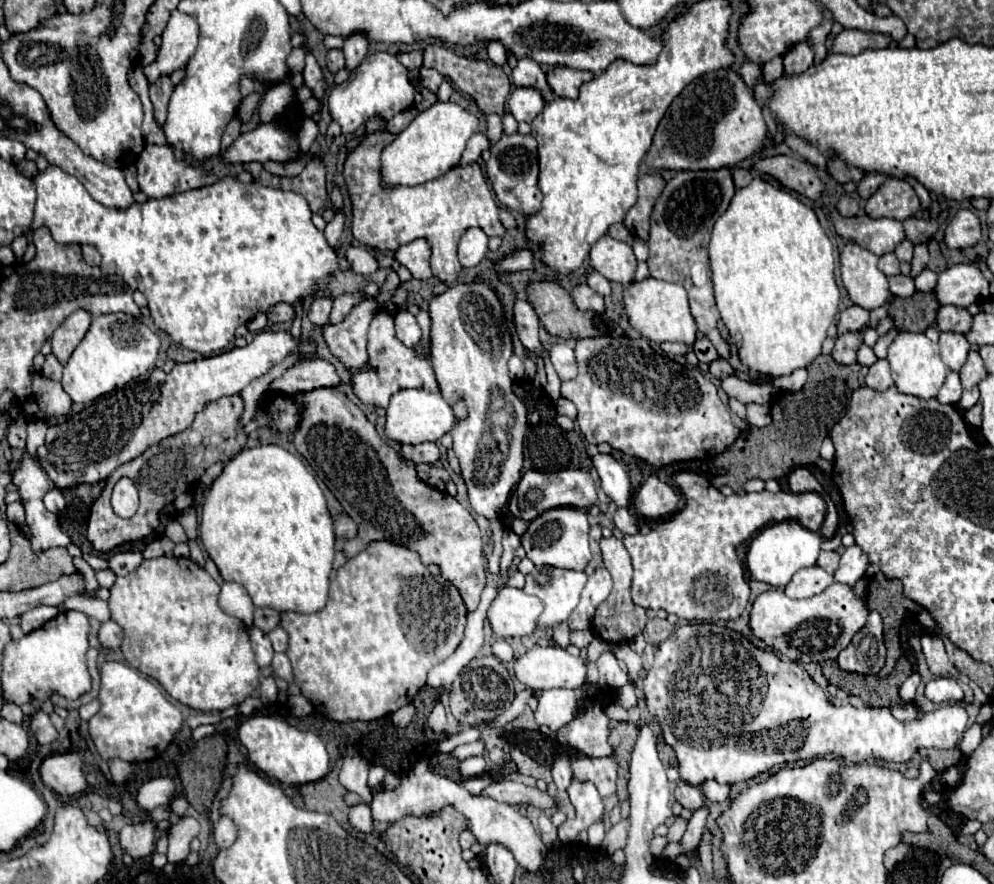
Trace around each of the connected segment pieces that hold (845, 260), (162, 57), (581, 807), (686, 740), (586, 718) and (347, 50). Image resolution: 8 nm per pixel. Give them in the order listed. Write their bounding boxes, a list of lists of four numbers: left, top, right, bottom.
[[840,243,888,311],[144,11,198,81],[558,779,604,841],[644,623,968,787],[558,693,614,757],[342,33,370,71]]

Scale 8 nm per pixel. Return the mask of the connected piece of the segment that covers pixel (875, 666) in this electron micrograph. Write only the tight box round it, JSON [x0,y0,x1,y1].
[838,611,886,675]

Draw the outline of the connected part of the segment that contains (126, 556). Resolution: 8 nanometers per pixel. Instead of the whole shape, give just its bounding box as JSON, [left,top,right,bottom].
[110,551,142,575]

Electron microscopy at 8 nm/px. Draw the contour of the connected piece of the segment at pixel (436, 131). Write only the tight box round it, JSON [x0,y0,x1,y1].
[382,103,480,185]

